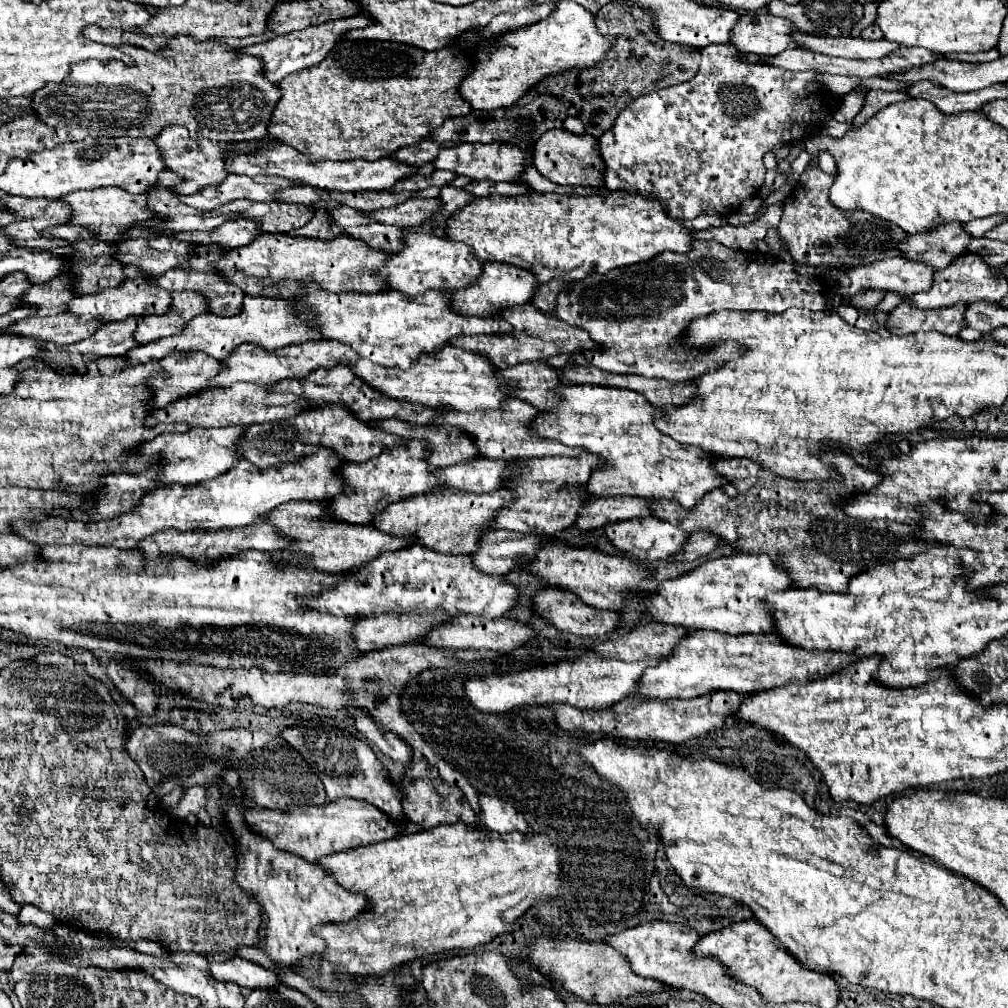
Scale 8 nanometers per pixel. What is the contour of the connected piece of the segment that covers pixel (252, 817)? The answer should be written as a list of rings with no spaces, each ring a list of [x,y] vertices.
[[[340,799],[318,807],[290,807],[284,813],[264,807],[252,807],[246,811],[244,817],[252,831],[268,837],[278,849],[304,857],[310,863],[320,861],[320,857],[328,857],[332,853],[344,853],[360,845],[400,837],[406,831],[406,825],[404,829],[400,829],[400,825],[392,825],[392,821],[388,821],[388,817],[380,813],[380,809],[360,799]]]

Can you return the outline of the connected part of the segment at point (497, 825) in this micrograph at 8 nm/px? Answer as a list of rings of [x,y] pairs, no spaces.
[[[480,795],[480,813],[478,813],[478,823],[486,827],[488,831],[496,833],[508,833],[508,831],[528,831],[528,825],[524,817],[506,801]]]

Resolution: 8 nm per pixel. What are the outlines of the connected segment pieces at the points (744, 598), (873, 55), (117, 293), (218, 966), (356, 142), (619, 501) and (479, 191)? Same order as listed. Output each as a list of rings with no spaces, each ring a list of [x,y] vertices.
[[[730,555],[710,559],[684,577],[664,581],[656,595],[646,601],[646,613],[658,623],[682,625],[686,629],[712,629],[730,635],[776,633],[774,613],[766,605],[766,593],[794,589],[790,573],[768,555]]]
[[[794,35],[796,43],[802,49],[826,53],[832,57],[846,57],[846,59],[882,59],[888,57],[888,53],[894,53],[898,45],[888,39],[880,41],[868,41],[862,37],[816,37],[816,35]]]
[[[132,265],[126,267],[126,281],[118,287],[108,287],[98,293],[76,297],[68,303],[68,311],[78,313],[82,317],[104,317],[106,321],[122,321],[128,317],[146,317],[146,315],[160,315],[168,313],[168,305],[172,305],[172,293],[152,285],[152,277],[144,277],[144,273],[134,271]]]
[[[232,957],[226,963],[210,963],[210,973],[218,981],[232,981],[238,983],[240,987],[274,987],[280,983],[280,977],[270,971],[260,967],[254,961],[242,959],[242,957]]]
[[[342,39],[320,65],[292,73],[278,83],[282,99],[276,105],[268,133],[312,161],[376,161],[390,157],[402,147],[428,139],[444,121],[468,115],[470,105],[462,101],[458,93],[462,77],[464,71],[458,63],[458,49],[444,47],[428,53],[404,43]]]
[[[596,497],[580,513],[576,527],[578,529],[602,529],[612,521],[624,521],[628,517],[648,517],[652,507],[648,499],[642,497]]]
[[[472,181],[466,189],[476,197],[488,197],[494,193],[494,181]]]

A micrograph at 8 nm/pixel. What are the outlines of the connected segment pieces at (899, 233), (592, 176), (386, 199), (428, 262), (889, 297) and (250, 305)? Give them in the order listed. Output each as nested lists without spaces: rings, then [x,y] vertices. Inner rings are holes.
[[[808,167],[794,191],[788,195],[784,203],[784,215],[780,219],[778,231],[788,241],[790,255],[800,265],[810,267],[842,267],[842,265],[870,265],[872,261],[882,261],[886,257],[904,257],[900,253],[898,243],[908,237],[904,229],[892,225],[880,217],[872,217],[872,213],[842,211],[832,207],[828,201],[828,189],[832,187],[836,175],[824,173],[818,167]]]
[[[566,129],[546,131],[534,145],[532,163],[546,179],[558,185],[590,185],[596,189],[604,187],[604,161],[600,157],[598,139],[588,133],[574,135]]]
[[[388,191],[384,193],[340,193],[340,195],[334,193],[332,197],[338,199],[338,203],[350,205],[360,211],[376,211],[376,209],[394,205],[394,195]]]
[[[410,231],[404,241],[406,247],[396,253],[382,269],[382,277],[388,279],[392,291],[406,295],[424,295],[426,291],[454,291],[470,287],[472,281],[480,277],[482,263],[476,261],[476,255],[464,243],[416,231]]]
[[[886,293],[886,297],[882,299],[882,303],[878,305],[880,307],[880,311],[892,311],[896,305],[900,305],[904,301],[904,297],[902,295],[898,295],[898,293]]]
[[[246,295],[244,297],[244,309],[240,315],[234,317],[220,317],[214,313],[204,313],[196,315],[186,329],[176,335],[176,337],[164,337],[158,341],[152,341],[148,345],[140,345],[132,351],[128,351],[128,363],[146,363],[148,359],[162,359],[170,355],[172,351],[204,351],[210,357],[216,357],[224,361],[224,357],[232,355],[232,349],[238,349],[244,343],[254,343],[264,349],[280,349],[286,345],[296,345],[304,341],[318,341],[316,333],[308,333],[300,321],[296,321],[296,313],[284,305],[284,299],[274,299],[274,297],[260,297],[260,295]]]

